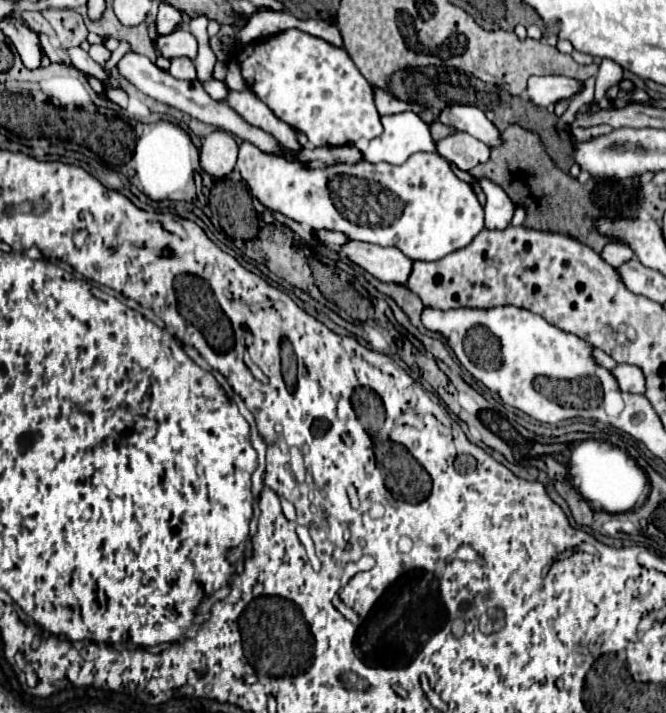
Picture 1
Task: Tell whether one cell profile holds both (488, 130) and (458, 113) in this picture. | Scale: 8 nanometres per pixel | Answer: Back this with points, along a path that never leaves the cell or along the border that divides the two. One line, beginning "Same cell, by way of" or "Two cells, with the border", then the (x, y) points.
Same cell, by way of (473, 118)

